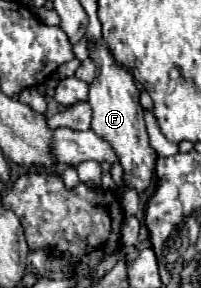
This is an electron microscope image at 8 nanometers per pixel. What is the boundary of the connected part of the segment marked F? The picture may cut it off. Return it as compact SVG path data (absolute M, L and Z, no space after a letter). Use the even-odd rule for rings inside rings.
M92 43L90 57L94 57L94 61L96 61L96 79L90 83L90 97L88 97L88 103L92 105L92 131L112 145L122 169L124 169L122 185L118 189L120 191L134 189L134 191L142 193L152 183L158 155L150 147L150 139L146 133L144 109L138 101L140 91L134 85L134 77L132 77L130 69L118 65L104 45Z

